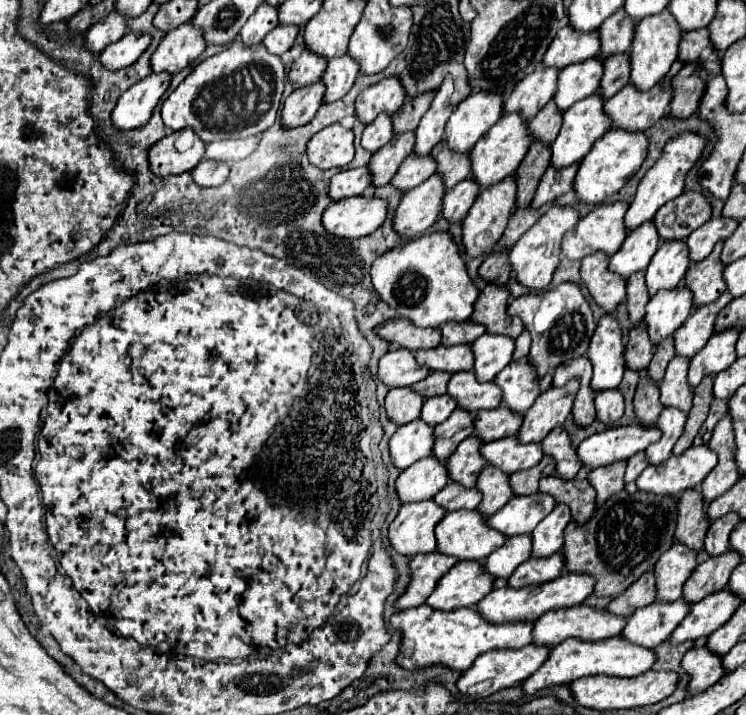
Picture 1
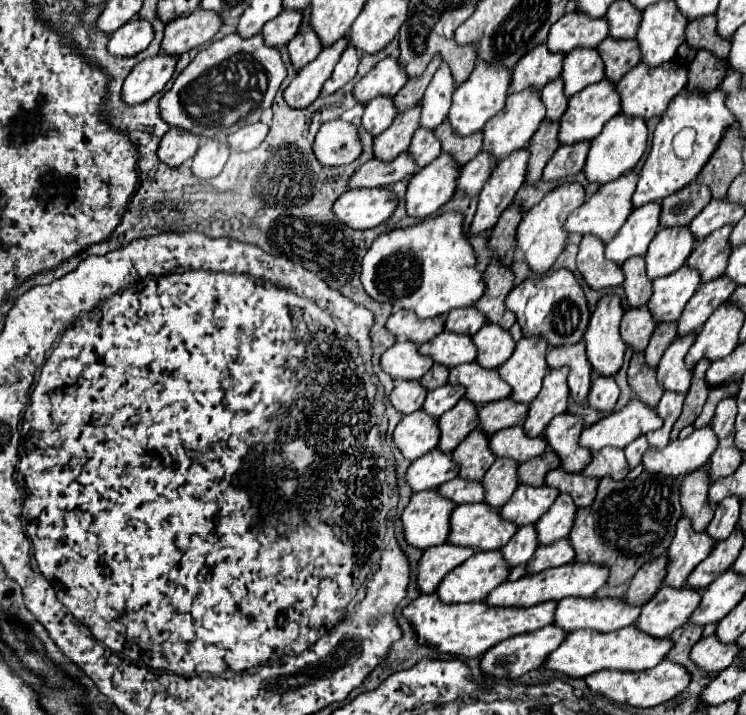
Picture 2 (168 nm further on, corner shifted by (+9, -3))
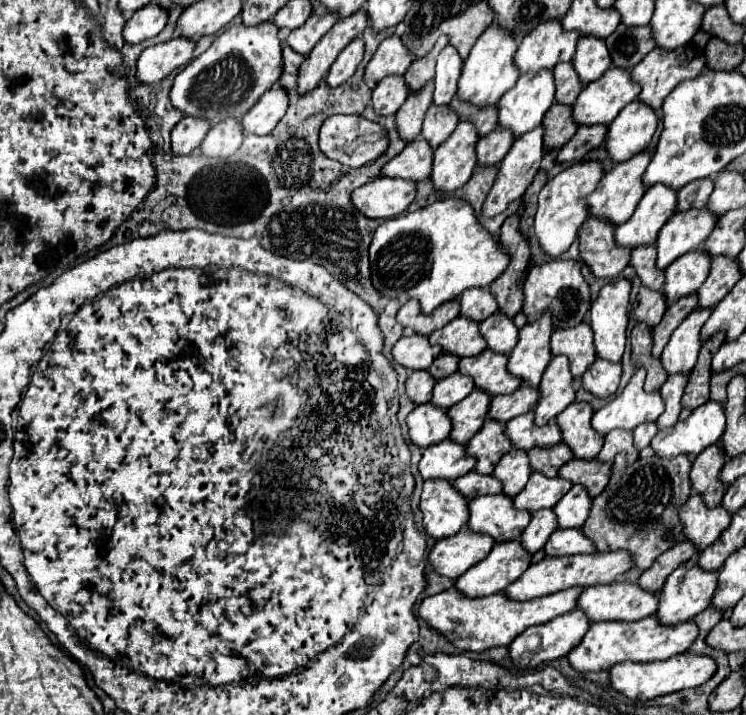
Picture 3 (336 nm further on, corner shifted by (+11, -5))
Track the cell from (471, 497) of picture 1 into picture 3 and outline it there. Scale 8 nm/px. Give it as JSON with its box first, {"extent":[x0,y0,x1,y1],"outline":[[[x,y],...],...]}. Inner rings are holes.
{"extent":[452,472,500,500],"outline":[[[468,472],[452,482],[452,486],[468,500],[472,500],[476,494],[500,494],[500,482],[494,476],[482,476],[476,472]]]}

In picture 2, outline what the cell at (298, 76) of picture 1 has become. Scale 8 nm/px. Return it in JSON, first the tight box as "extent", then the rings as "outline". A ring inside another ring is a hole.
{"extent":[288,28,322,70],"outline":[[[312,28],[308,32],[298,32],[290,42],[288,42],[288,52],[290,60],[296,70],[304,68],[308,62],[312,62],[322,50],[322,44],[318,44],[318,36],[314,36]]]}

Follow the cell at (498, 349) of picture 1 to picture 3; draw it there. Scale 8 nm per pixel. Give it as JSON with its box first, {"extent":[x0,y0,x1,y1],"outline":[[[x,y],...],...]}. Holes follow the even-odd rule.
{"extent":[480,312,518,354],"outline":[[[496,312],[484,322],[480,322],[480,334],[484,336],[488,350],[498,354],[510,354],[518,342],[518,330],[510,318]]]}

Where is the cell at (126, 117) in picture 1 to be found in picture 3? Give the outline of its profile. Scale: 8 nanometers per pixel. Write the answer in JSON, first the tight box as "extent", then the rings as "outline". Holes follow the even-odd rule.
{"extent":[136,38,196,84],"outline":[[[172,38],[164,44],[146,48],[136,64],[136,78],[142,84],[158,84],[176,68],[184,66],[194,52],[196,42],[186,38]]]}

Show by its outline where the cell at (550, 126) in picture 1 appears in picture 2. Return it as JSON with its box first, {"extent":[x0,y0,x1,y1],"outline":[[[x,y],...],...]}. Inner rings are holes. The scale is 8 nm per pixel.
{"extent":[542,76,568,120],"outline":[[[562,76],[558,80],[550,80],[546,88],[542,88],[542,102],[546,106],[546,120],[558,120],[568,108],[568,98],[562,92]]]}

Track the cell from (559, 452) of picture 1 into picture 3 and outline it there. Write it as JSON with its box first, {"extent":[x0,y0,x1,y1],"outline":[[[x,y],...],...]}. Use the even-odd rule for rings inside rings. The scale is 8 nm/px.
{"extent":[556,402,604,460],"outline":[[[574,402],[572,406],[568,406],[568,410],[556,416],[562,440],[578,460],[594,460],[600,452],[600,446],[604,444],[604,438],[600,438],[600,434],[596,434],[590,426],[592,414],[594,410],[590,404]]]}

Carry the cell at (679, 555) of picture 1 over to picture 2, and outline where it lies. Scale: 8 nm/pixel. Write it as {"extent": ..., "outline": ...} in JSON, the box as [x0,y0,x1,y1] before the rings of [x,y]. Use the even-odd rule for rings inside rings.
{"extent":[664,516,714,588],"outline":[[[682,516],[676,526],[676,536],[668,548],[670,566],[664,580],[664,586],[682,588],[692,568],[696,568],[712,550],[714,540],[706,532],[694,532],[690,518]]]}

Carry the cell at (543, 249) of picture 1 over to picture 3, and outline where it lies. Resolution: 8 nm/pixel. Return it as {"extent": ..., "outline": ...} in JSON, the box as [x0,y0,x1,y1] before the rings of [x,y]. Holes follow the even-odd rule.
{"extent":[534,162,602,258],"outline":[[[580,162],[562,170],[556,178],[548,180],[546,186],[538,194],[538,212],[534,216],[534,234],[540,244],[540,250],[546,256],[558,258],[564,254],[570,244],[576,240],[576,232],[580,224],[588,218],[588,210],[584,210],[586,196],[598,186],[602,178],[602,166],[598,162]]]}

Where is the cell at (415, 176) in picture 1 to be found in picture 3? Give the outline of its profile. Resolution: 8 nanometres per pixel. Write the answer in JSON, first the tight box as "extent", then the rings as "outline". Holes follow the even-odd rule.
{"extent":[422,106,458,150],"outline":[[[430,106],[424,124],[422,124],[422,138],[430,144],[432,150],[436,150],[458,126],[456,114],[452,114],[450,106]]]}

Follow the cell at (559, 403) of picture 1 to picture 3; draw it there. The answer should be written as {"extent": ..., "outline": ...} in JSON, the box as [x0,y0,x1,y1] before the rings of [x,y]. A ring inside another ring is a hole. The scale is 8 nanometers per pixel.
{"extent":[534,356,574,426],"outline":[[[564,356],[552,358],[538,390],[540,390],[540,400],[534,410],[534,416],[536,416],[534,422],[536,426],[544,426],[552,418],[556,418],[562,410],[566,410],[568,404],[574,402],[574,388],[572,388],[568,358]]]}

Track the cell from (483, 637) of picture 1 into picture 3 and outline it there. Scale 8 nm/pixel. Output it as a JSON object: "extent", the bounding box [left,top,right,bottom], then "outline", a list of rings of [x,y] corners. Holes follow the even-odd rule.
{"extent":[418,588,580,652],"outline":[[[450,588],[440,594],[424,598],[418,606],[418,616],[432,630],[436,630],[448,642],[452,642],[458,650],[484,652],[488,648],[508,646],[528,626],[544,624],[570,612],[572,606],[576,606],[576,594],[580,594],[580,590],[564,590],[564,594],[550,594],[528,602],[512,602],[504,596],[504,592],[484,598],[466,598],[458,590]]]}

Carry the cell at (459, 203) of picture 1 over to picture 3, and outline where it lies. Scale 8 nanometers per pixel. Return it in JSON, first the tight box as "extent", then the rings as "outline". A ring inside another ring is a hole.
{"extent":[476,130,514,168],"outline":[[[494,130],[492,134],[484,136],[476,144],[476,158],[478,166],[492,168],[502,162],[502,158],[508,154],[514,138],[508,138],[508,134],[500,134],[500,130]]]}

